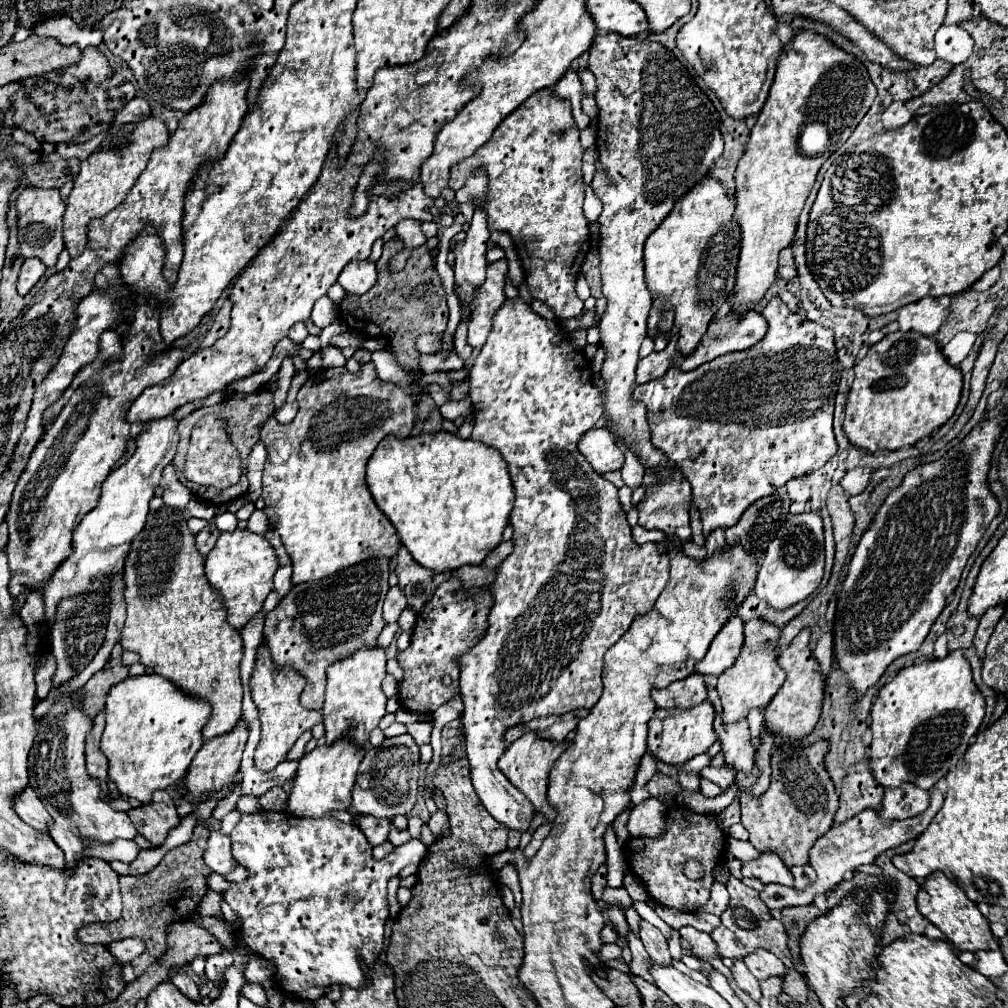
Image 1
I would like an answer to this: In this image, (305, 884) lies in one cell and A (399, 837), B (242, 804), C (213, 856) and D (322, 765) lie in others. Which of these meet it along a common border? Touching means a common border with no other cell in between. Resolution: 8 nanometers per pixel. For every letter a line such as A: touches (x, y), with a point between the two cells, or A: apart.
A: touches (404, 842)
B: touches (251, 813)
C: touches (231, 850)
D: touches (305, 817)

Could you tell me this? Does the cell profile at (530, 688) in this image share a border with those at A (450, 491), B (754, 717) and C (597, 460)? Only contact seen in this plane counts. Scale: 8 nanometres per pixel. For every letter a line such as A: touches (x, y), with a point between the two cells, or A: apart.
A: touches (507, 470)
B: apart
C: touches (585, 456)

